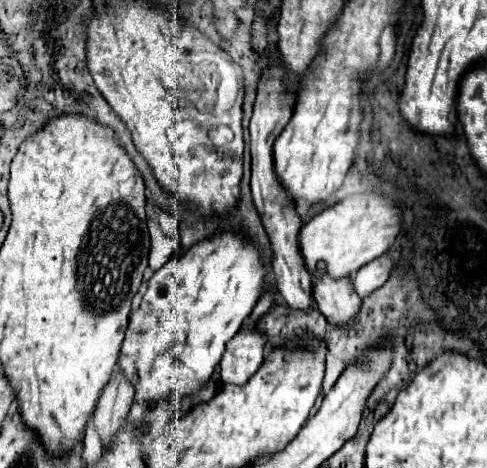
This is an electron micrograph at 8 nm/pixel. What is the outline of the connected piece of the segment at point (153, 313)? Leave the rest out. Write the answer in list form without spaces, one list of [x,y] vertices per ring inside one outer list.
[[[230,231],[194,245],[182,257],[172,257],[162,269],[158,269],[148,281],[148,291],[142,297],[140,307],[130,315],[118,357],[120,373],[134,387],[134,401],[154,405],[154,401],[190,397],[204,389],[212,373],[218,369],[226,341],[238,333],[242,321],[254,309],[262,291],[264,275],[266,271],[258,247]]]

